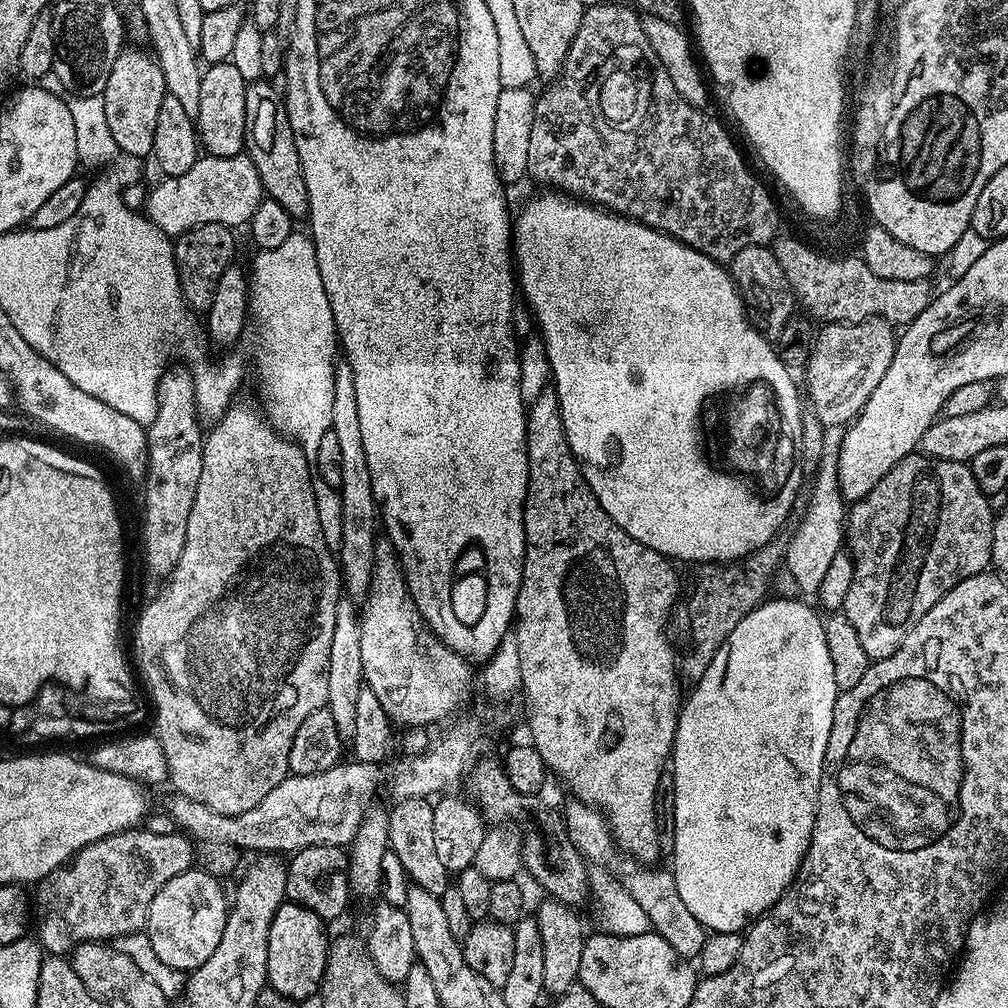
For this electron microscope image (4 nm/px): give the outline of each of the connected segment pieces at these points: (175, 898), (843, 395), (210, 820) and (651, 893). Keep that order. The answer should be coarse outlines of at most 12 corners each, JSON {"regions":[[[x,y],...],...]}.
{"regions":[[[209,872],[170,878],[146,933],[168,968],[202,966],[229,897]],[[883,318],[815,333],[802,379],[824,427],[847,426],[886,378]],[[375,763],[289,774],[254,810],[173,795],[193,841],[251,854],[351,845]],[[562,808],[570,842],[646,910],[651,931],[699,957],[709,933],[686,910],[671,871],[612,856],[607,819]]]}

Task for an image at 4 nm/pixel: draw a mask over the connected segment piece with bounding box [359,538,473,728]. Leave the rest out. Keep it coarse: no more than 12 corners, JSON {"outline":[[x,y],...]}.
{"outline":[[376,541],[362,674],[393,725],[428,728],[472,692],[400,558]]}

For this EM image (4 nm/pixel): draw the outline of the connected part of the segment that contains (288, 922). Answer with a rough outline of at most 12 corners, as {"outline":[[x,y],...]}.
{"outline":[[285,902],[270,922],[267,987],[317,995],[330,935],[314,910]]}

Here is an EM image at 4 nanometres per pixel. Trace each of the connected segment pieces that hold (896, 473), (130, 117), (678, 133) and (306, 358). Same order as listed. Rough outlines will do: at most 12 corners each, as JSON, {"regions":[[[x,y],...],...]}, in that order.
{"regions":[[[913,454],[846,517],[869,661],[991,565],[967,463]],[[151,51],[110,70],[106,122],[125,156],[152,156],[168,95]],[[585,7],[531,179],[711,260],[777,239],[635,7]],[[311,235],[260,250],[262,408],[314,450],[332,426],[336,323]]]}

